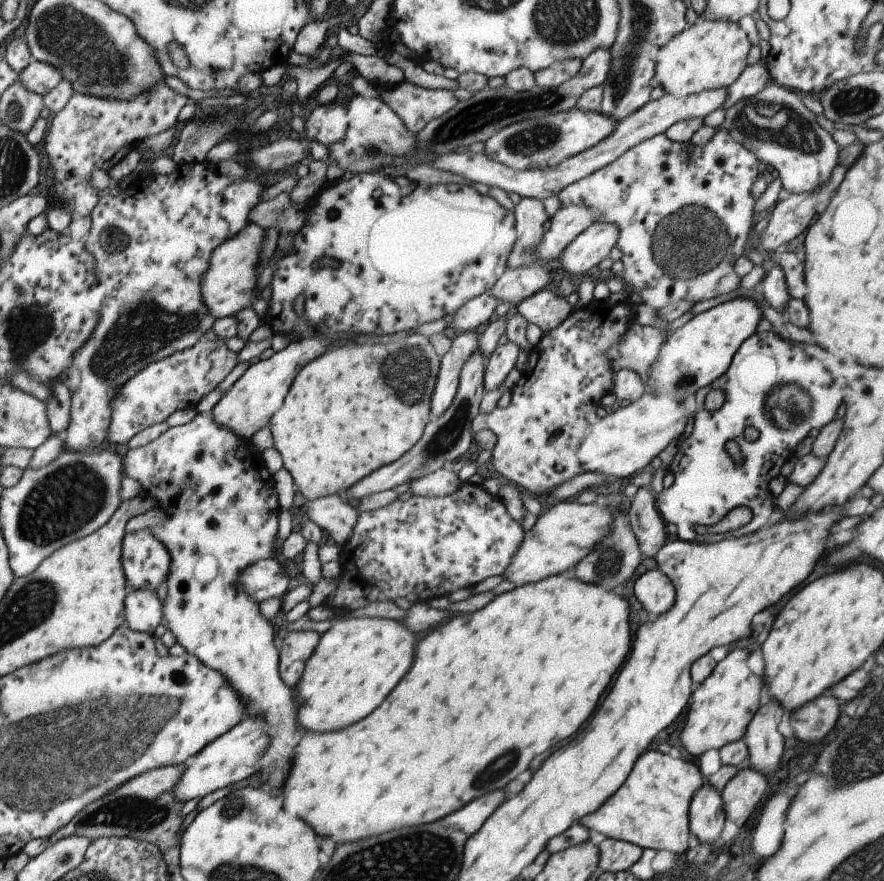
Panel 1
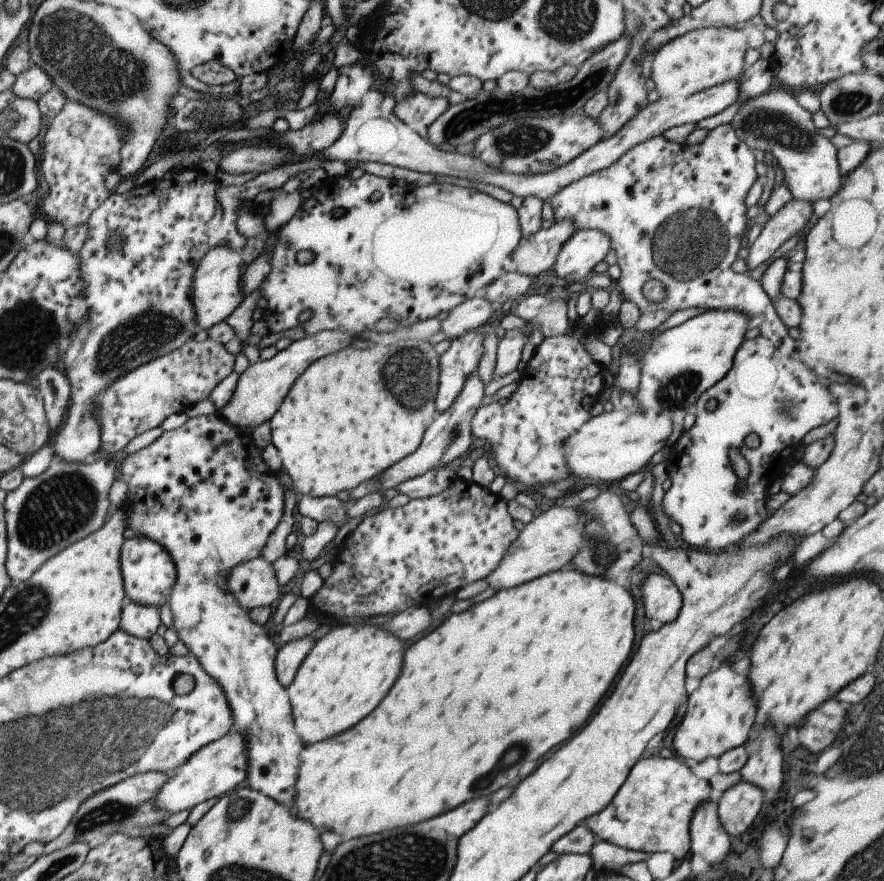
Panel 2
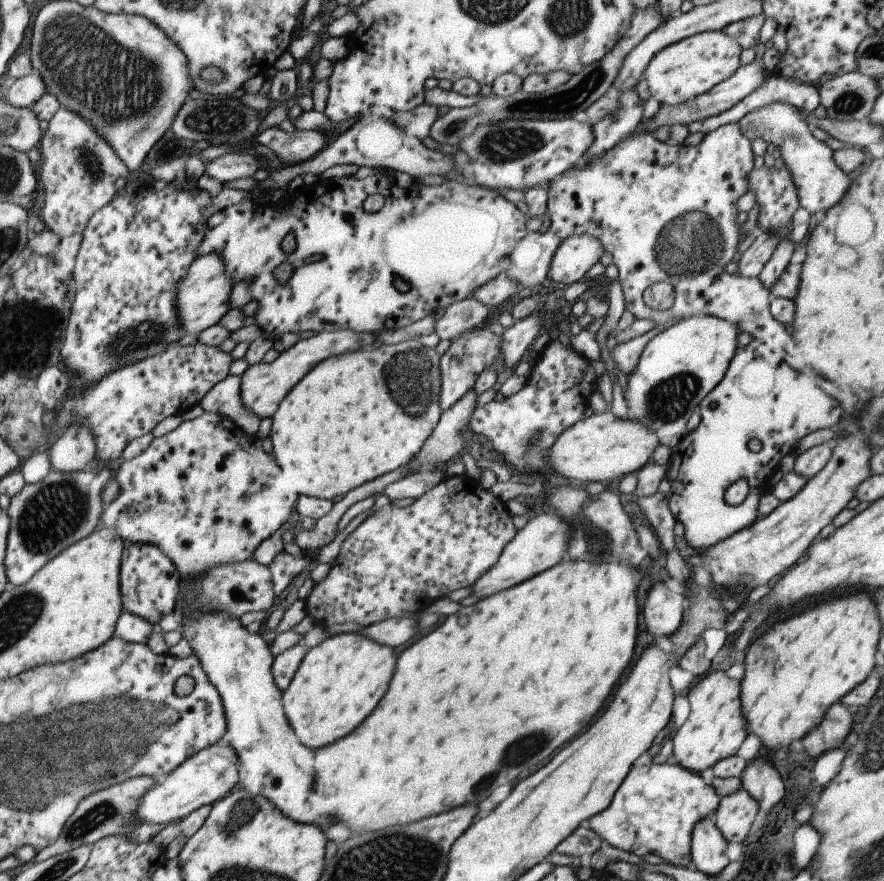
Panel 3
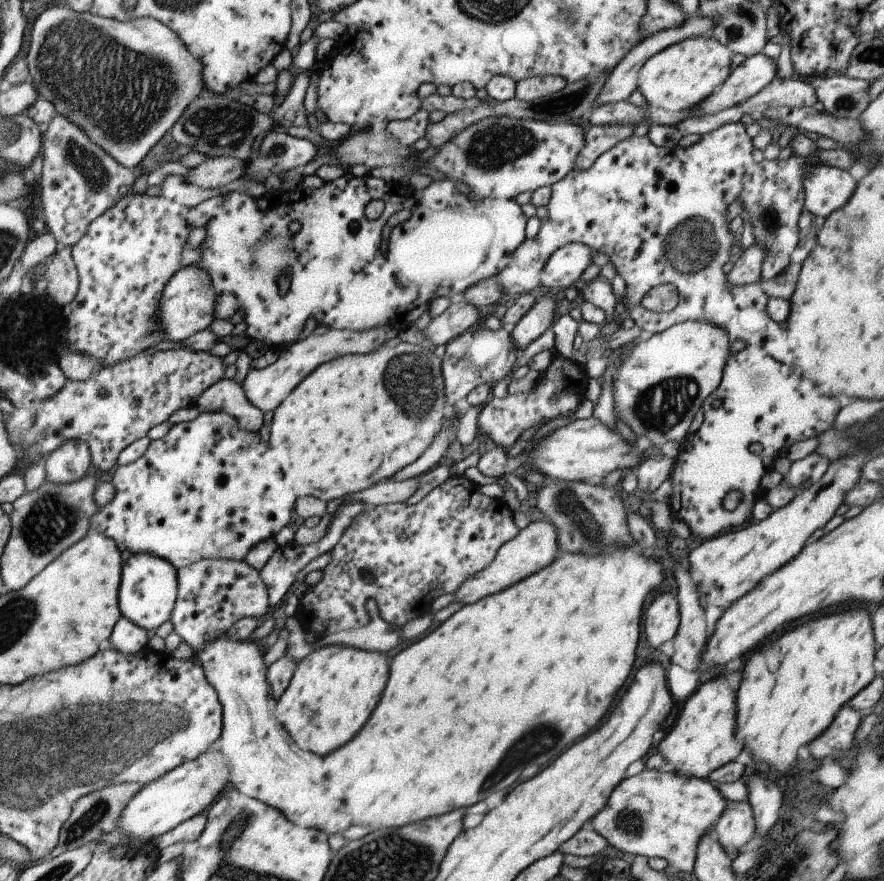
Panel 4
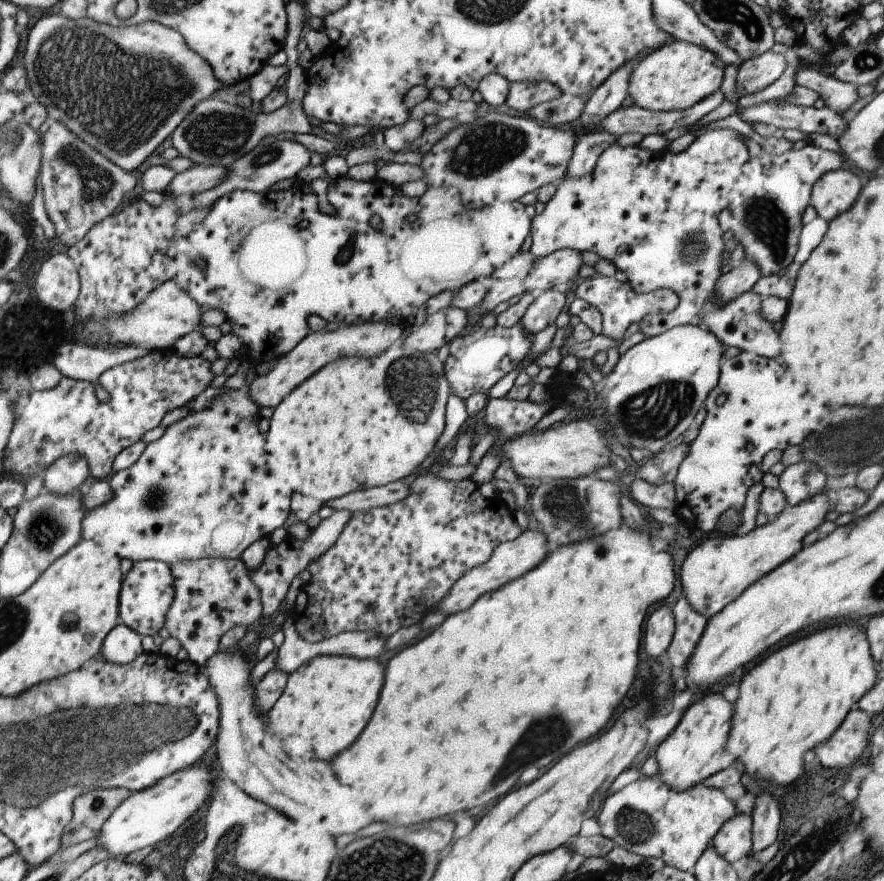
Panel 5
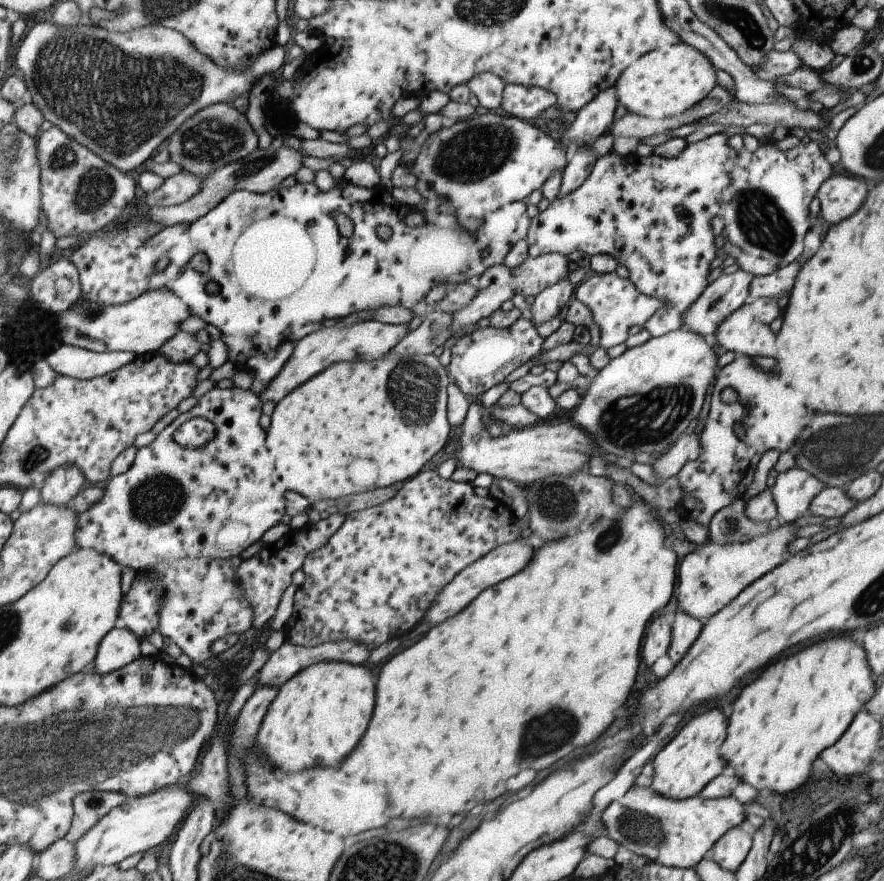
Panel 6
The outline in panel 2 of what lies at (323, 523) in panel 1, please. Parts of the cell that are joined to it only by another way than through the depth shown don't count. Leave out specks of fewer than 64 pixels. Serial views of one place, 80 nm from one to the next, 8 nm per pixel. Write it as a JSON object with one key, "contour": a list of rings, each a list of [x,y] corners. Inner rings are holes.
{"contour":[[[301,497],[298,510],[301,515],[308,516],[321,524],[325,521],[335,522],[339,527],[345,522],[348,504],[335,497]]]}

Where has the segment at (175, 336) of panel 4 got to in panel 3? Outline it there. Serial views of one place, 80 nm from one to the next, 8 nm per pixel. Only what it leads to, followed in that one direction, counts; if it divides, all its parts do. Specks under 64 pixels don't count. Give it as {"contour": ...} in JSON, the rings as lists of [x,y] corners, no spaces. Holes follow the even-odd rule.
{"contour":[[[213,251],[198,258],[192,264],[188,275],[178,285],[177,304],[182,318],[180,326],[186,330],[186,334],[202,333],[213,325],[218,325],[232,310],[232,294],[235,286],[227,271],[224,258]]]}

